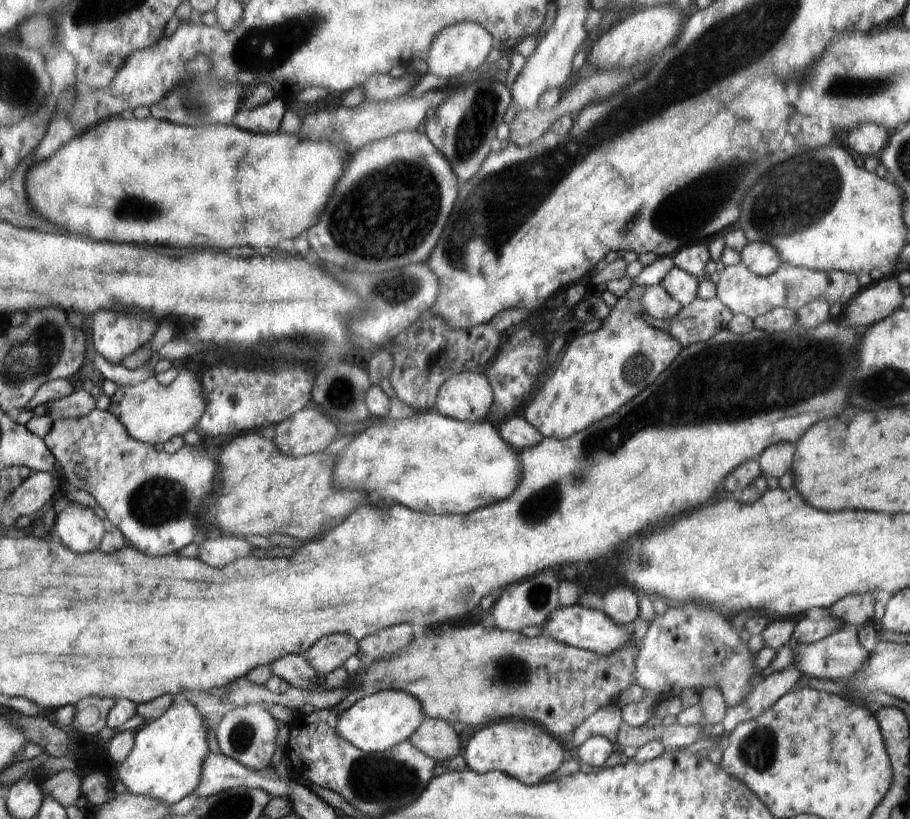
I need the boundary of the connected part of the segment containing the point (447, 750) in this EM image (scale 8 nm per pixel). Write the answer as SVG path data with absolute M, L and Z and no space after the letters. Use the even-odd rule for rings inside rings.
M426 717L409 741L420 752L446 765L448 758L460 752L460 738L444 719Z

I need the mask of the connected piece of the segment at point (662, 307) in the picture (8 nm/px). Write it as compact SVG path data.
M661 284L647 287L640 300L643 312L654 316L654 318L667 321L678 316L684 306L674 297L670 296L667 289Z

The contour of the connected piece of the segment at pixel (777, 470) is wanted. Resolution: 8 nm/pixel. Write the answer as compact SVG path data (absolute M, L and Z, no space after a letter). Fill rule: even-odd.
M784 442L768 447L757 460L762 468L762 474L766 478L780 478L786 475L794 462L796 447L794 443Z

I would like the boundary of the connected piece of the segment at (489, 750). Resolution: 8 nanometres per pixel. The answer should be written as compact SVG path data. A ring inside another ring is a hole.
M512 719L484 725L470 738L462 755L467 762L466 768L474 772L484 774L500 771L516 777L516 780L523 781L525 785L542 782L546 776L554 774L564 760L564 750L558 744L558 739L554 740L534 724Z

